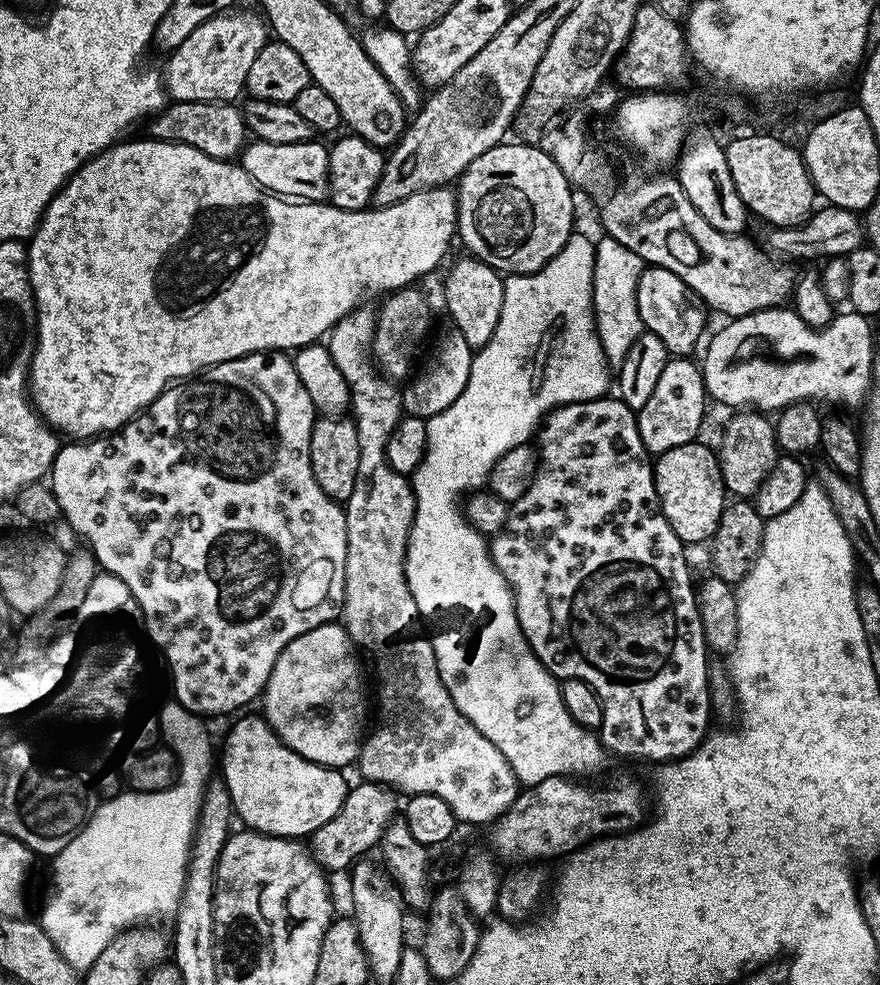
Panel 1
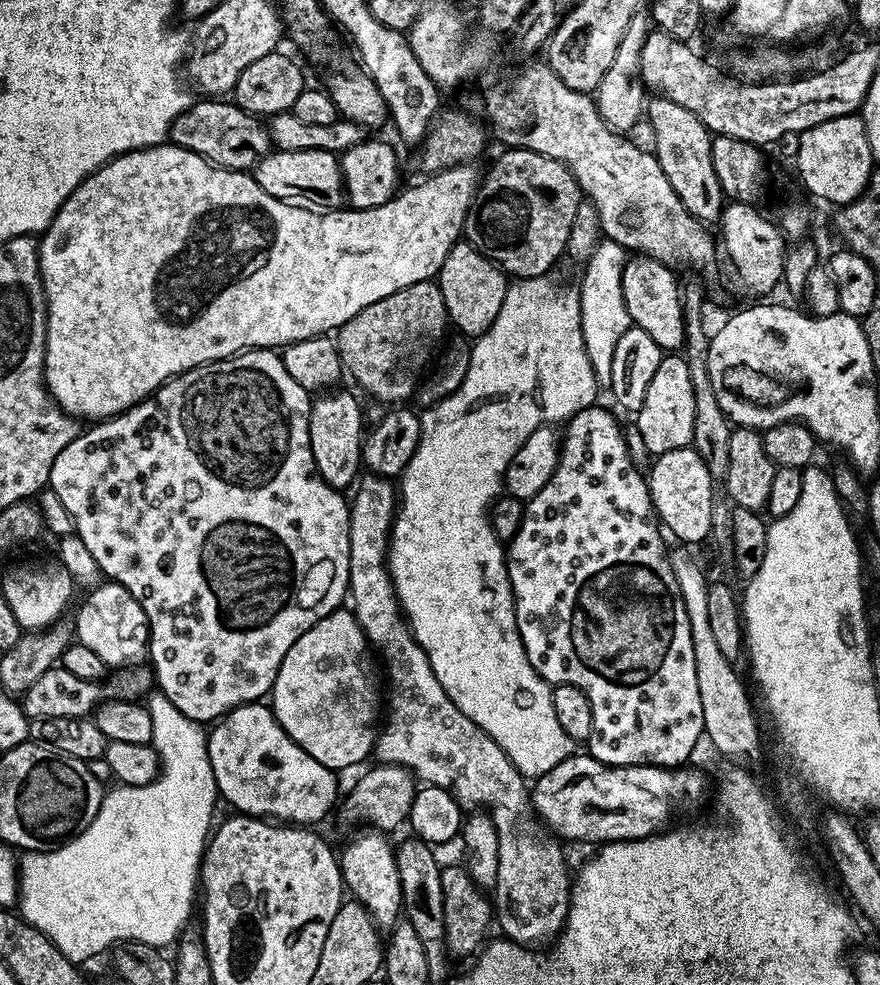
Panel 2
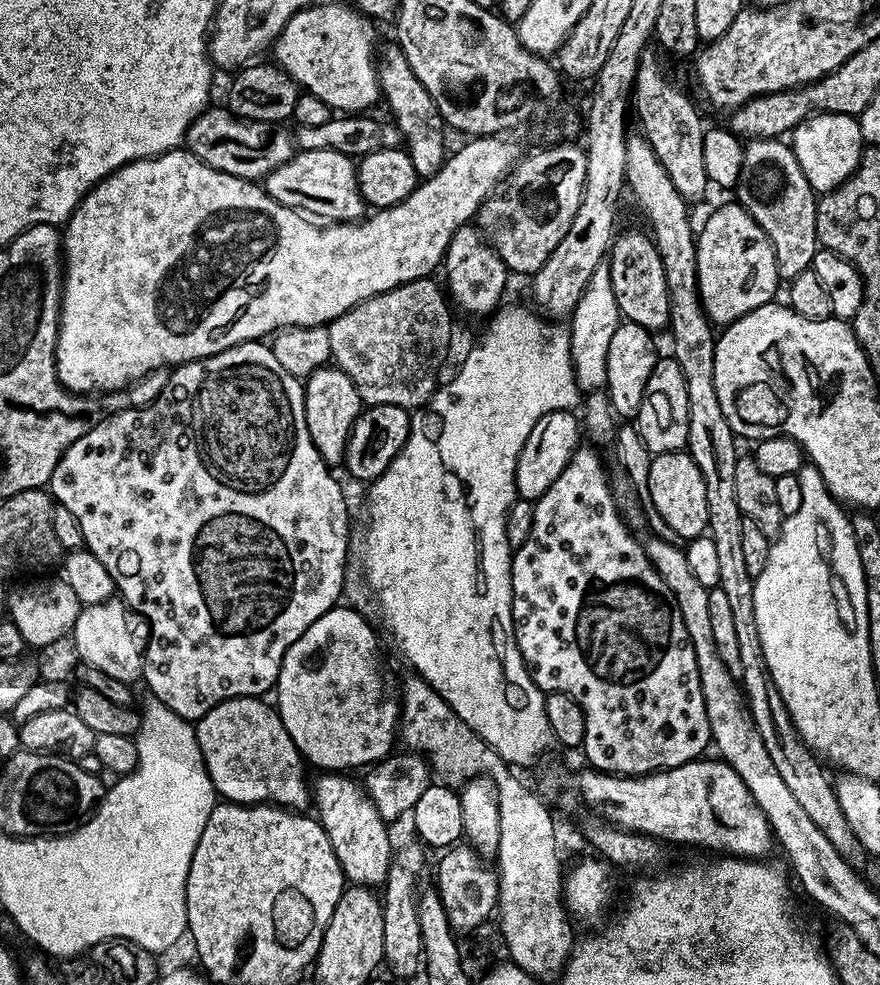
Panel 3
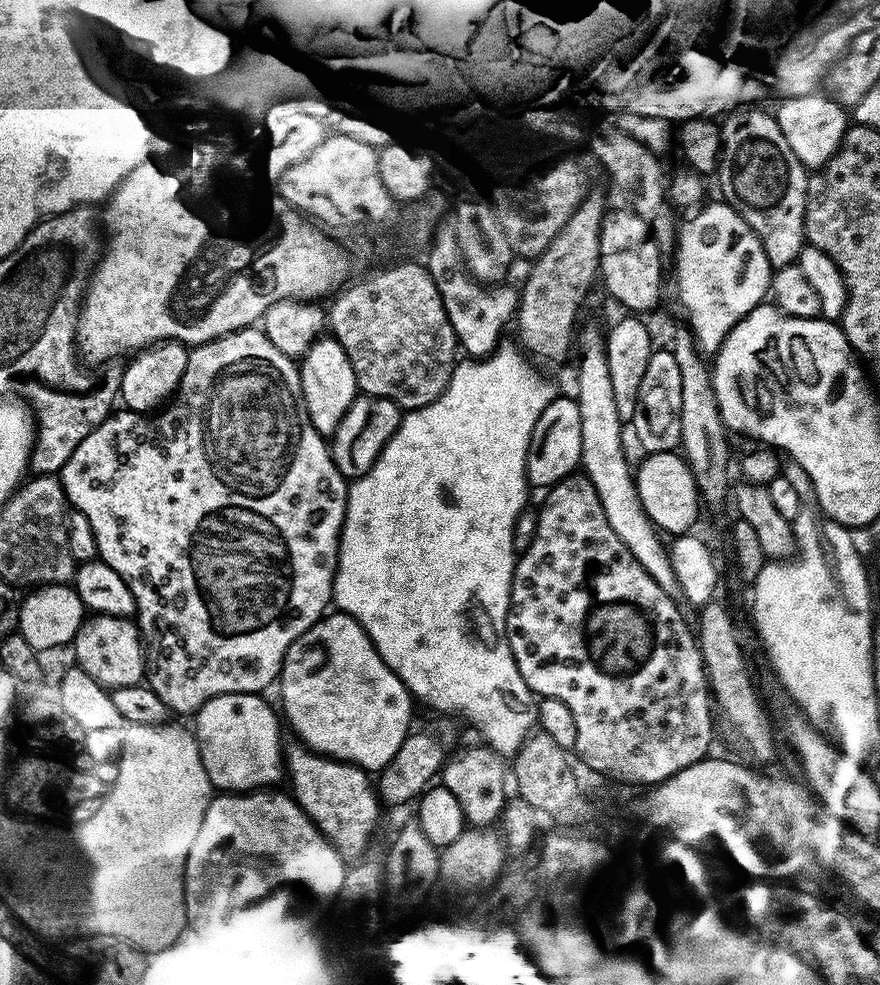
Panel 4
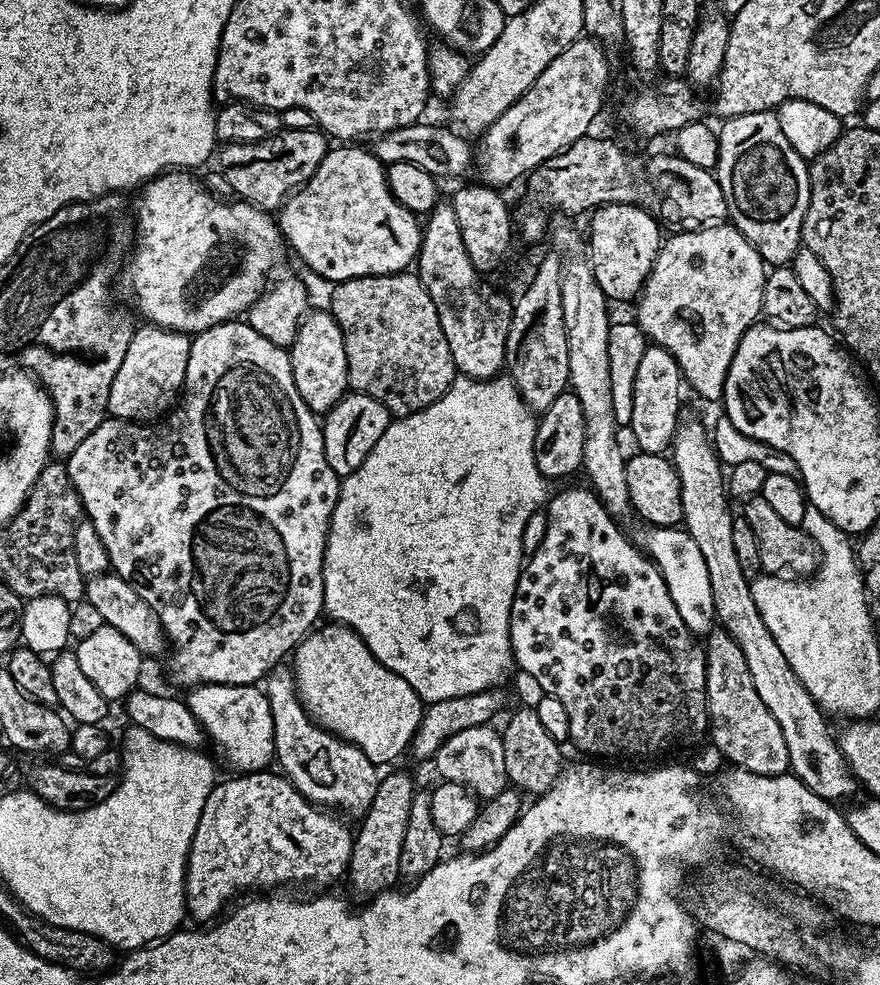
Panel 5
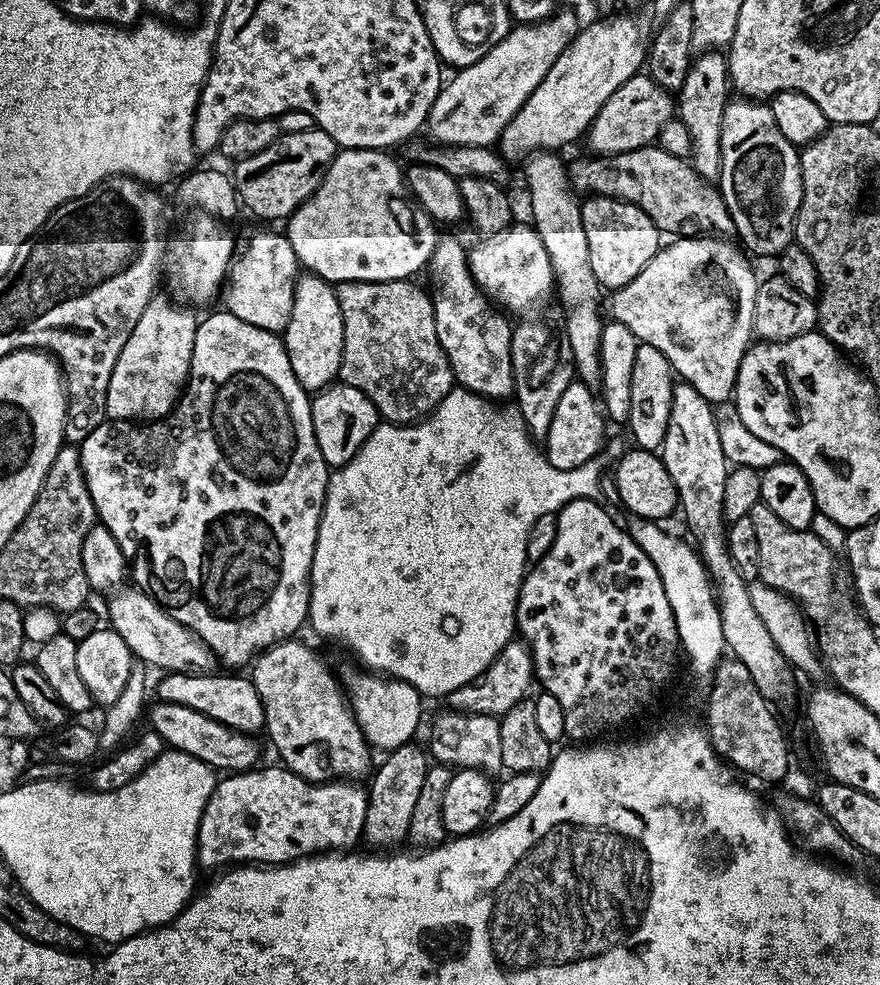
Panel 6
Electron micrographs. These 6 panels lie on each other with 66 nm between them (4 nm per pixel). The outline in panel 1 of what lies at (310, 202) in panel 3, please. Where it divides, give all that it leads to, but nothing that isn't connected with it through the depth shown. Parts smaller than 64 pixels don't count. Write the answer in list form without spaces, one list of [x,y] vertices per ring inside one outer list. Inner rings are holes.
[[[311,138],[297,144],[275,145],[274,142],[253,139],[242,153],[242,166],[261,188],[281,198],[295,198],[300,202],[323,201],[328,195],[328,148],[317,140]]]

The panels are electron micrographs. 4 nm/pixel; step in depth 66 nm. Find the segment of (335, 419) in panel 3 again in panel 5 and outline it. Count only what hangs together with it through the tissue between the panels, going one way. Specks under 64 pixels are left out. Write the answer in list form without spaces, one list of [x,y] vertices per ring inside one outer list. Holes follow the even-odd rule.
[[[309,311],[300,323],[298,334],[290,346],[290,359],[294,386],[298,386],[298,394],[302,402],[306,402],[306,406],[312,412],[327,413],[349,391],[346,346],[342,338],[342,330],[331,311]]]

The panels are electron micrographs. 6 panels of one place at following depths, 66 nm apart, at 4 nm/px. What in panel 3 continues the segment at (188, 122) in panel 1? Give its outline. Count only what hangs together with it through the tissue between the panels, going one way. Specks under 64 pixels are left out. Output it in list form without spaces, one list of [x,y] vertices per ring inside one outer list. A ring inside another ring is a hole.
[[[209,106],[193,118],[184,136],[184,144],[187,151],[206,162],[206,166],[243,180],[260,182],[294,155],[293,133],[284,128],[275,123],[244,119],[224,106]]]

